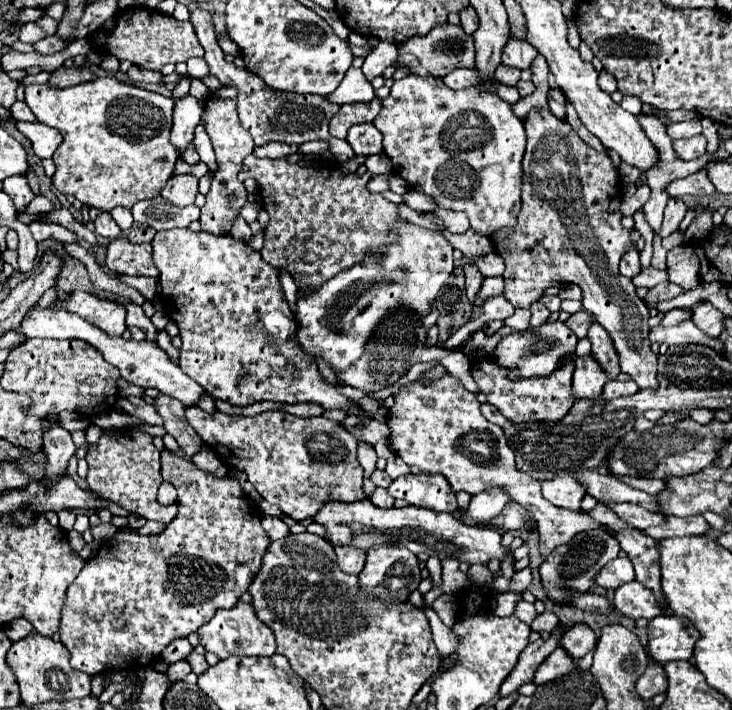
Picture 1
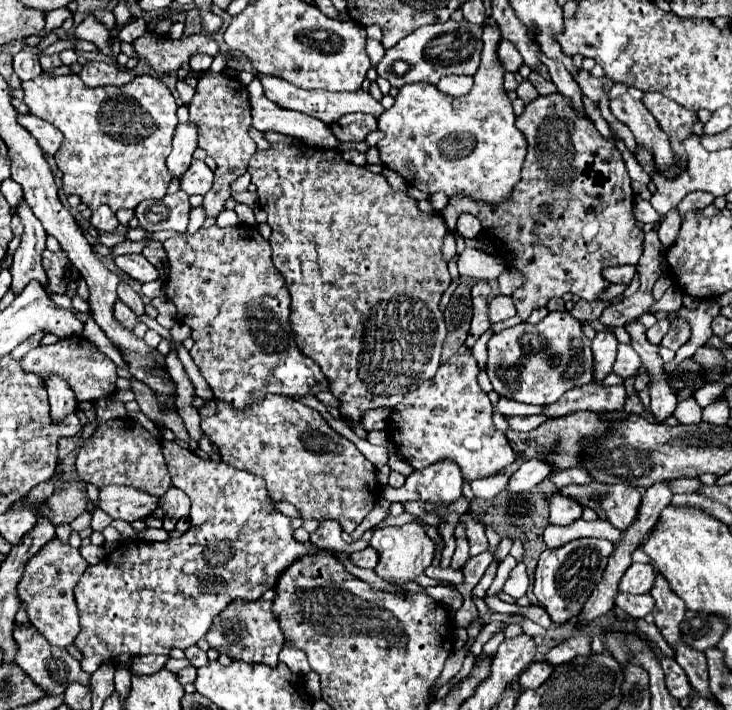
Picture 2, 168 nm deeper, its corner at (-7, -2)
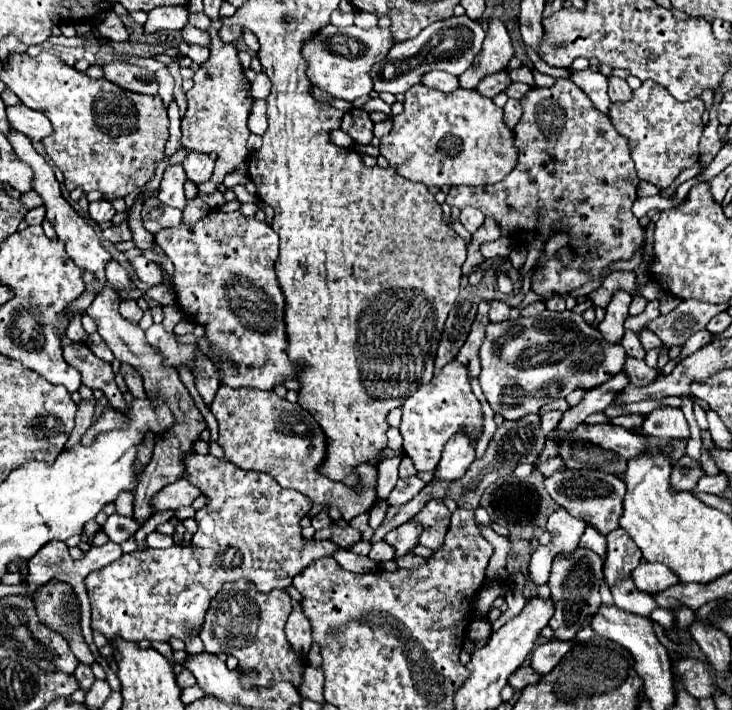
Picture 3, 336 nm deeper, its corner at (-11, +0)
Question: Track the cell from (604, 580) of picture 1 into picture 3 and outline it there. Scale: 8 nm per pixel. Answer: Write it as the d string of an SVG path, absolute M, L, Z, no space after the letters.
M650 562L636 566L632 572L632 578L636 586L648 594L666 590L668 586L674 586L680 582L676 580L676 574L672 574L670 568L664 568L664 564L650 564Z

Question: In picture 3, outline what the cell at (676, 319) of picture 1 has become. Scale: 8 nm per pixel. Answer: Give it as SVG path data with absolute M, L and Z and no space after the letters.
M642 330L638 334L638 338L640 338L640 344L644 346L644 350L652 350L652 348L660 348L662 346L662 340L656 334L652 334L650 330Z

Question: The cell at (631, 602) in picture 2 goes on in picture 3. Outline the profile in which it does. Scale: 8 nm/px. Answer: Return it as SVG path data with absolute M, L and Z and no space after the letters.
M632 576L616 582L612 586L612 596L614 596L614 604L632 612L632 614L640 614L640 616L650 616L650 612L656 606L656 602L652 600L650 594L646 592L638 592L636 584L632 584Z

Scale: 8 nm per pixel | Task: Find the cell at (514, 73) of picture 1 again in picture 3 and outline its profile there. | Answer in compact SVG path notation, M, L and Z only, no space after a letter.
M496 72L492 76L486 76L478 86L476 86L476 92L480 92L482 96L488 96L488 98L494 98L496 94L504 92L504 88L510 84L510 76L508 72Z

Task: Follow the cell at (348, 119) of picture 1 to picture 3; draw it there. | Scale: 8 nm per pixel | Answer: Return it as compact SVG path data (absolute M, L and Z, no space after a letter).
M348 110L342 120L342 130L356 142L356 144L370 144L372 140L372 120L364 110Z

